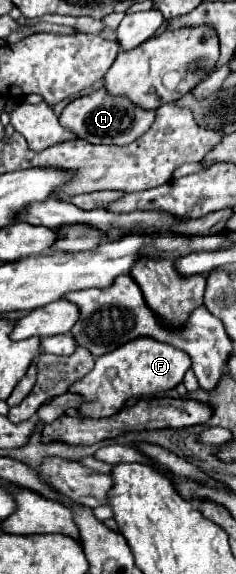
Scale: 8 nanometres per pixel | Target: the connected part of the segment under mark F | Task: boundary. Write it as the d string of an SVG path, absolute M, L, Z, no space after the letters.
M135 337L127 345L119 345L117 349L101 355L95 361L95 367L91 373L87 373L83 379L75 381L69 391L79 393L85 397L85 403L79 407L79 411L89 419L109 417L117 413L125 401L137 397L153 397L157 393L163 393L177 383L183 381L185 371L191 367L191 357L175 349L173 345L155 341L151 337Z

